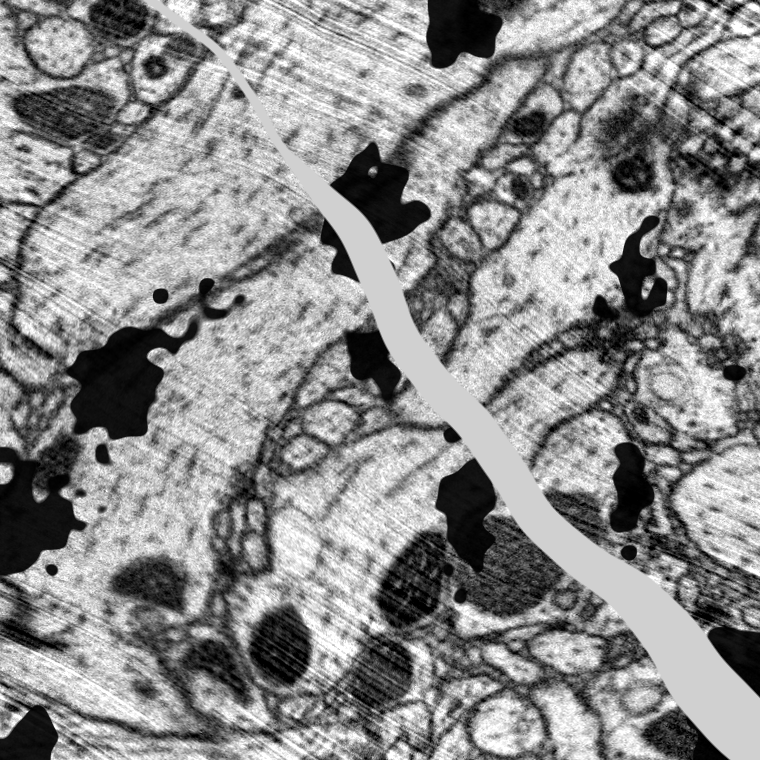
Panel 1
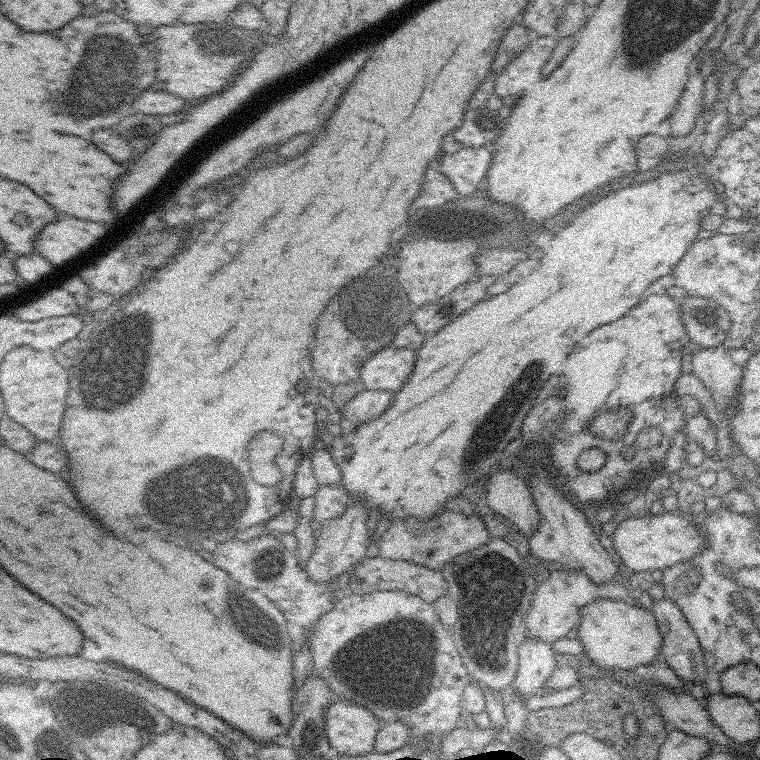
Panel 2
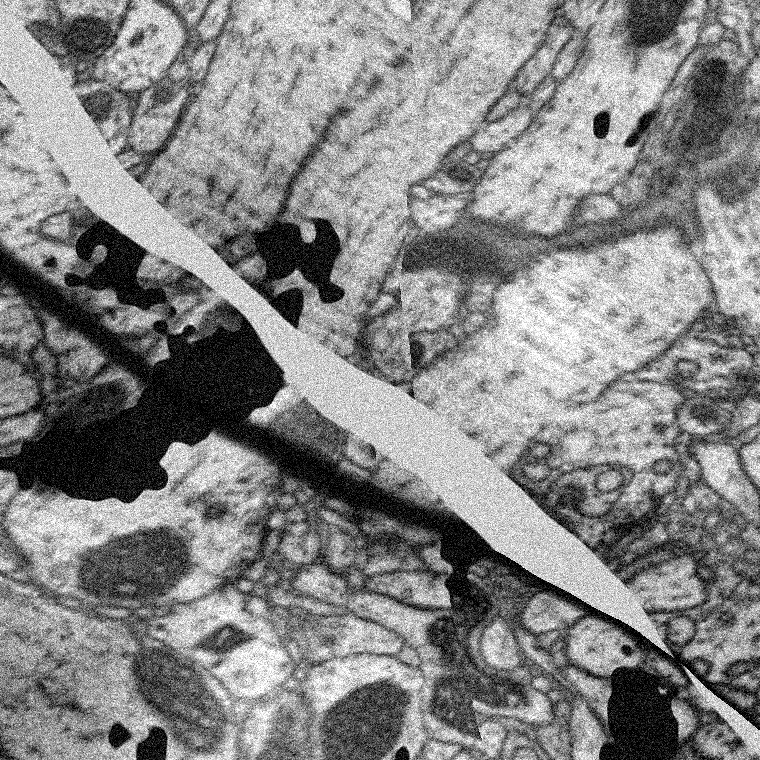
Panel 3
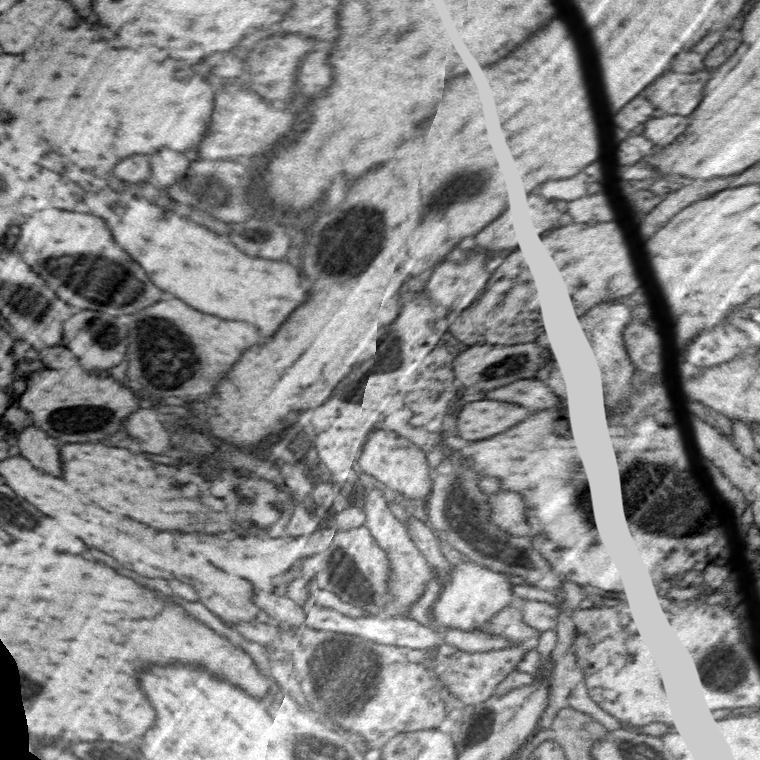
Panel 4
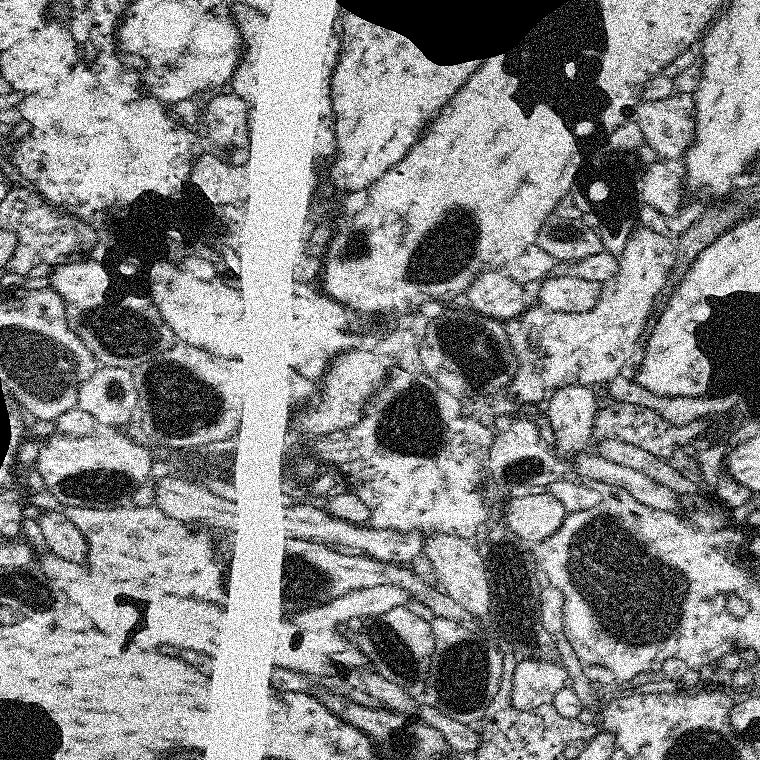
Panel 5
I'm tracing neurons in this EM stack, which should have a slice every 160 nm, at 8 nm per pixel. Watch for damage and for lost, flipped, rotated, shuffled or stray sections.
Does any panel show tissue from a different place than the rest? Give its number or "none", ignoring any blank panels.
none

